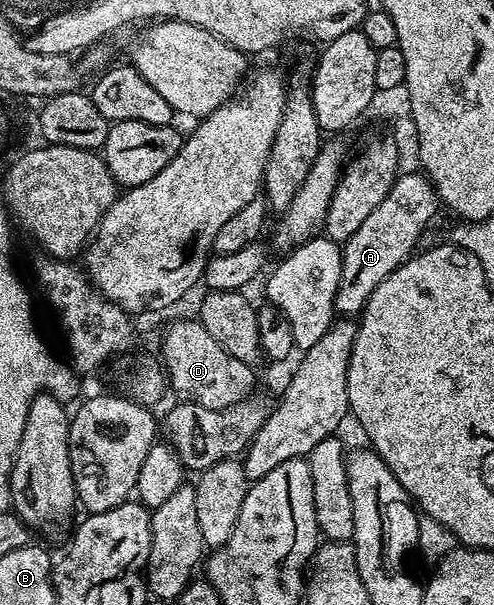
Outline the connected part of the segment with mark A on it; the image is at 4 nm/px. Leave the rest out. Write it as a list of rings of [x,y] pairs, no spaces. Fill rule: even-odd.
[[[402,172],[393,180],[391,191],[387,191],[387,199],[367,215],[367,219],[343,242],[341,251],[341,270],[339,271],[339,287],[335,291],[334,310],[341,315],[357,315],[365,308],[367,299],[371,299],[371,291],[391,275],[418,248],[417,240],[425,229],[425,224],[439,210],[437,192],[424,172]]]

